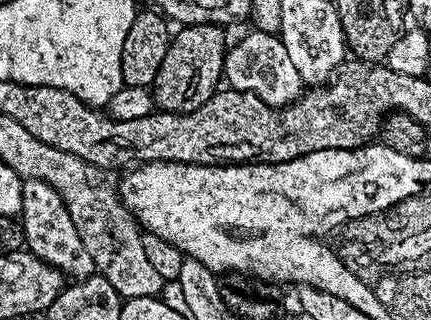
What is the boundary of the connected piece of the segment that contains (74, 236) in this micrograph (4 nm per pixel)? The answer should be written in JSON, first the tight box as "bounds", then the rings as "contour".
{"bounds":[18,180,96,280],"contour":[[[24,180],[24,198],[18,219],[24,230],[27,251],[42,258],[42,262],[60,269],[65,277],[76,280],[85,280],[96,272],[90,250],[86,250],[78,234],[78,226],[74,226],[74,218],[70,218],[70,210],[66,210],[66,202],[54,186],[44,180]]]}

